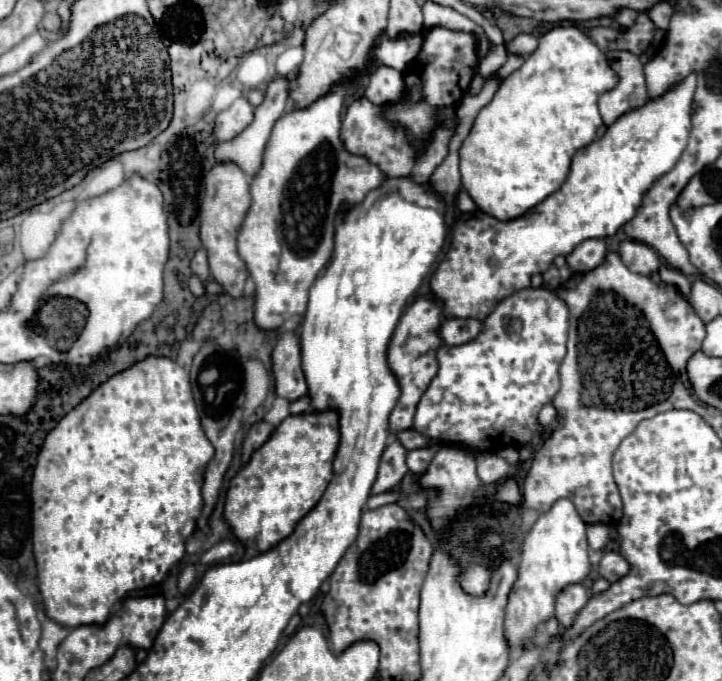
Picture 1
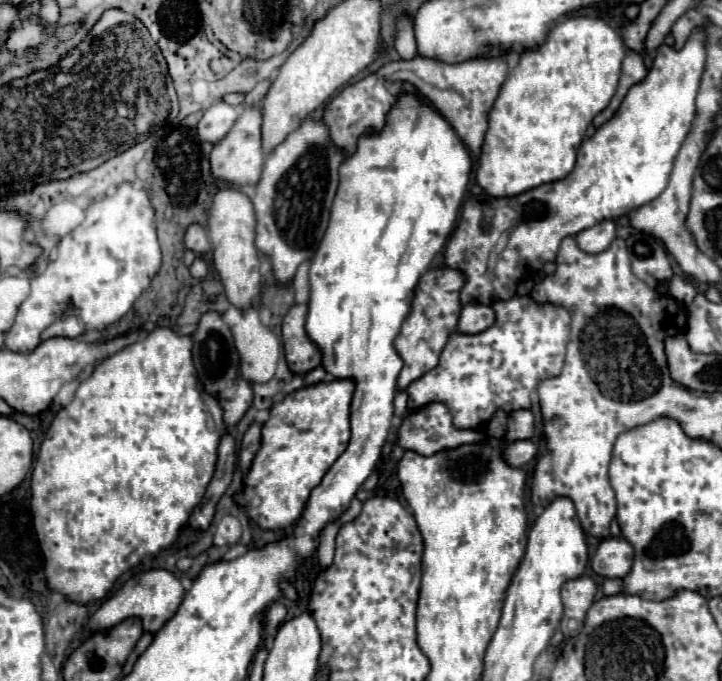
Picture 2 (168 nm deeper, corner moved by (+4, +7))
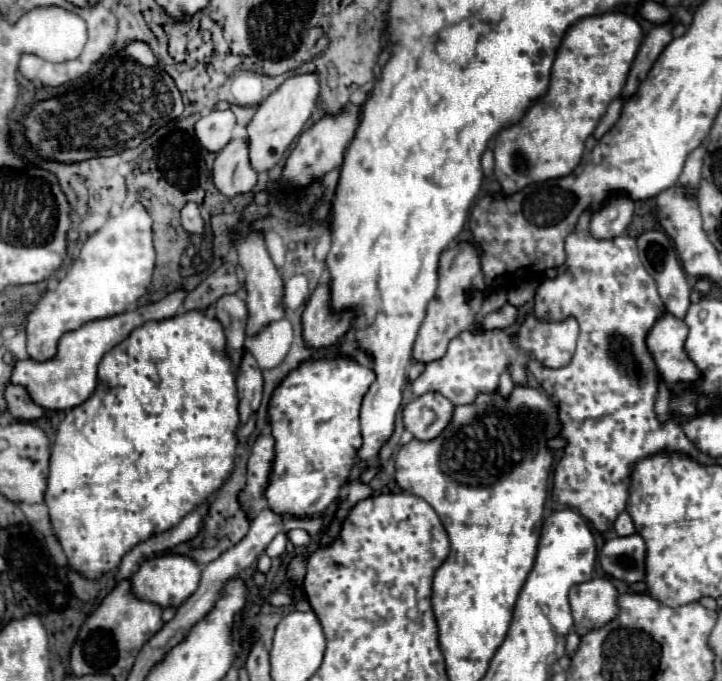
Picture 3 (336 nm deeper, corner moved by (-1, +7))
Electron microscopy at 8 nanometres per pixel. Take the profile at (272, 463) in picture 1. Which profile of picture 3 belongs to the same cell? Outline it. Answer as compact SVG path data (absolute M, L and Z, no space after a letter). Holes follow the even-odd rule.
M334 355L302 361L300 367L290 371L274 389L268 405L268 421L272 437L276 439L276 459L270 485L266 489L266 501L272 511L278 511L280 515L290 513L294 517L308 517L324 511L340 497L342 487L348 483L348 477L358 463L358 449L362 447L358 415L362 399L374 379L376 375L370 367L360 365L348 355Z

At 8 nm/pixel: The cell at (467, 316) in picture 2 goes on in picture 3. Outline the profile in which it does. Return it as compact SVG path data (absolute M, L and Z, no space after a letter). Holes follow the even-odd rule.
M506 303L504 307L496 309L494 313L486 315L484 321L482 321L482 329L504 329L504 327L510 327L518 321L518 309L510 303Z

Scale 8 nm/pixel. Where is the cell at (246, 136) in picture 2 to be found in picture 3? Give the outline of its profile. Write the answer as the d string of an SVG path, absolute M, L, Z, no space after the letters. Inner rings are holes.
M246 139L230 141L214 161L214 185L228 197L254 189L258 173L250 167Z

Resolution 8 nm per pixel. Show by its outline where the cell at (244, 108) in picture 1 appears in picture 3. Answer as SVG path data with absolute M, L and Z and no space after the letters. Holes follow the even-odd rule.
M230 109L212 111L206 117L200 117L200 121L194 125L194 133L204 149L208 149L210 153L218 153L230 143L234 127L236 117Z

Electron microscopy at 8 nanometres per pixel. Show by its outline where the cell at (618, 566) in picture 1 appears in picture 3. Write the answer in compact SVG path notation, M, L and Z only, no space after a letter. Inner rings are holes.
M638 533L606 541L598 559L600 567L614 579L638 583L646 577L646 545Z

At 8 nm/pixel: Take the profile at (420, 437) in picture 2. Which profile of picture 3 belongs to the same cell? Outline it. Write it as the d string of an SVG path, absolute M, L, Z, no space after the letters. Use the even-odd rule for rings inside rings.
M426 393L404 407L404 425L416 439L430 441L450 423L452 413L454 405L450 399L438 393Z

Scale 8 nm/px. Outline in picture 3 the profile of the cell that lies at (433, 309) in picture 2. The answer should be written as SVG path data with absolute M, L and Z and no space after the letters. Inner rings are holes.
M458 243L456 247L446 249L440 259L440 283L434 299L428 303L428 313L418 331L412 357L424 363L436 361L446 353L450 339L462 331L474 329L474 317L486 299L484 291L488 291L488 285L482 275L480 253L476 247L472 243Z

